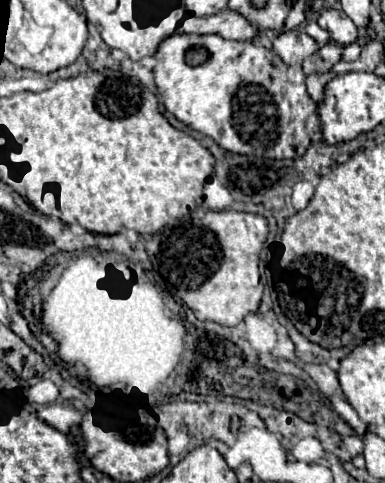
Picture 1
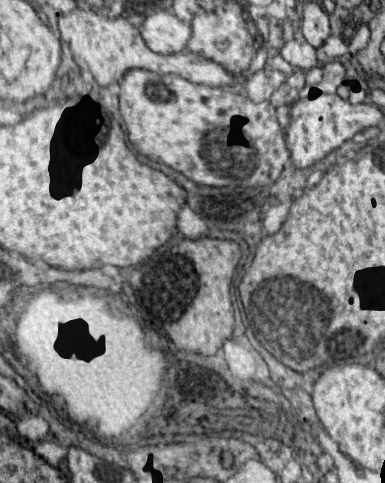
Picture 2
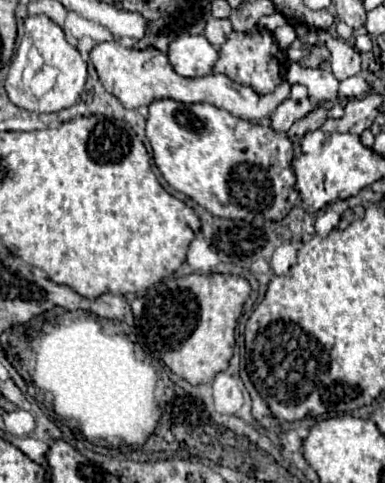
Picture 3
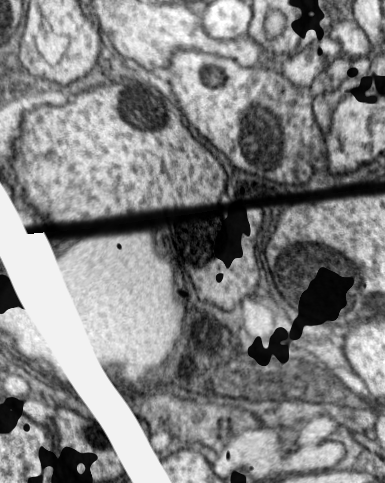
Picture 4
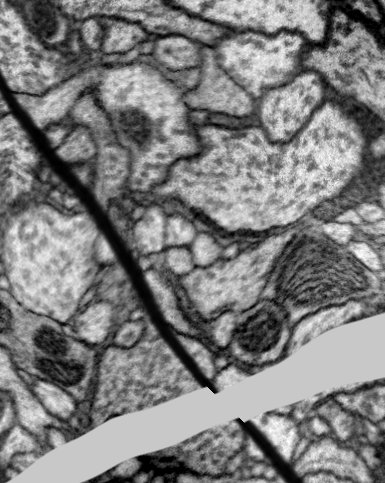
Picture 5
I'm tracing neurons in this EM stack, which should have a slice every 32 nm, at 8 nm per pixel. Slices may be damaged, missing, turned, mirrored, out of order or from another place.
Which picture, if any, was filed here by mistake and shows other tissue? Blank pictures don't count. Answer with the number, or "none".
5

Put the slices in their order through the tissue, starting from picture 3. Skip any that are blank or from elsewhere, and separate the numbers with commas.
3, 2, 1, 4

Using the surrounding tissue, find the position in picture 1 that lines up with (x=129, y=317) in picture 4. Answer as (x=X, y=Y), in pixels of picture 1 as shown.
(x=127, y=339)

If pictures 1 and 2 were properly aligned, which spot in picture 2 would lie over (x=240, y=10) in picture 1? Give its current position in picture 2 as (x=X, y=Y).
(x=202, y=55)

